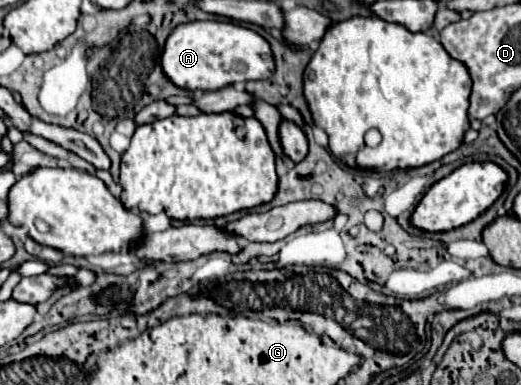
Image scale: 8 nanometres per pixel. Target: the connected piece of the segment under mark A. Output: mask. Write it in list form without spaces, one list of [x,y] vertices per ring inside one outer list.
[[[218,20],[180,24],[166,40],[162,54],[166,76],[186,90],[220,90],[234,82],[266,80],[274,74],[270,44],[254,30]]]

